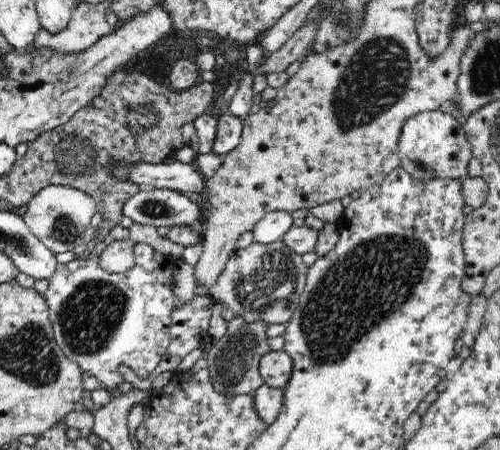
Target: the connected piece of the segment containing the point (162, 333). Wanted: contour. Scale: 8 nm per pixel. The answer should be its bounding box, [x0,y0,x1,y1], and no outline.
[44,225,177,390]

